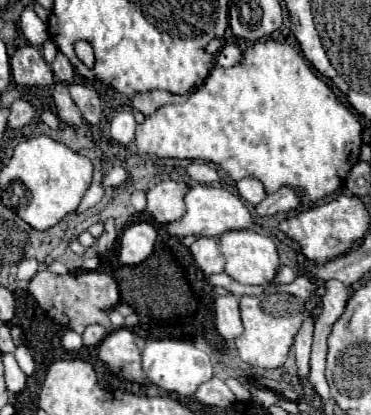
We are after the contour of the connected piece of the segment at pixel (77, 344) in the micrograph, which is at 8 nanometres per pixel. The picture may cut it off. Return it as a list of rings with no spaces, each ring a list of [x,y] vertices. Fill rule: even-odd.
[[[67,329],[63,335],[63,347],[65,347],[65,351],[79,351],[83,347],[81,335],[75,333],[73,329]]]

